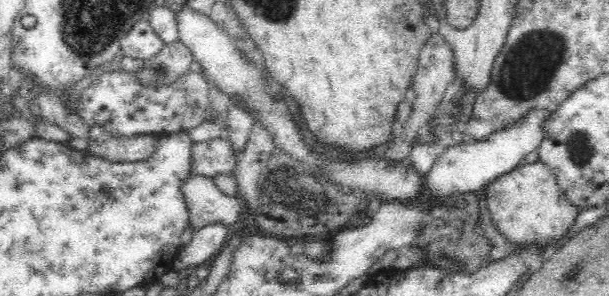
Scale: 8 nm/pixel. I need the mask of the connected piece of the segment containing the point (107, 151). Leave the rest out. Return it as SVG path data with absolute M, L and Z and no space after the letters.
M97 125L89 128L88 154L111 162L137 163L149 160L156 151L158 135L137 135L136 137L110 137Z

